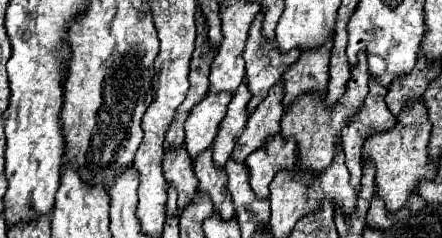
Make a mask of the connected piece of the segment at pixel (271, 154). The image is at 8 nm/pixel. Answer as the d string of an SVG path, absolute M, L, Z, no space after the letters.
M274 134L266 138L266 144L254 150L246 164L250 168L250 186L258 198L268 198L268 184L282 168L294 168L296 164L296 140Z

